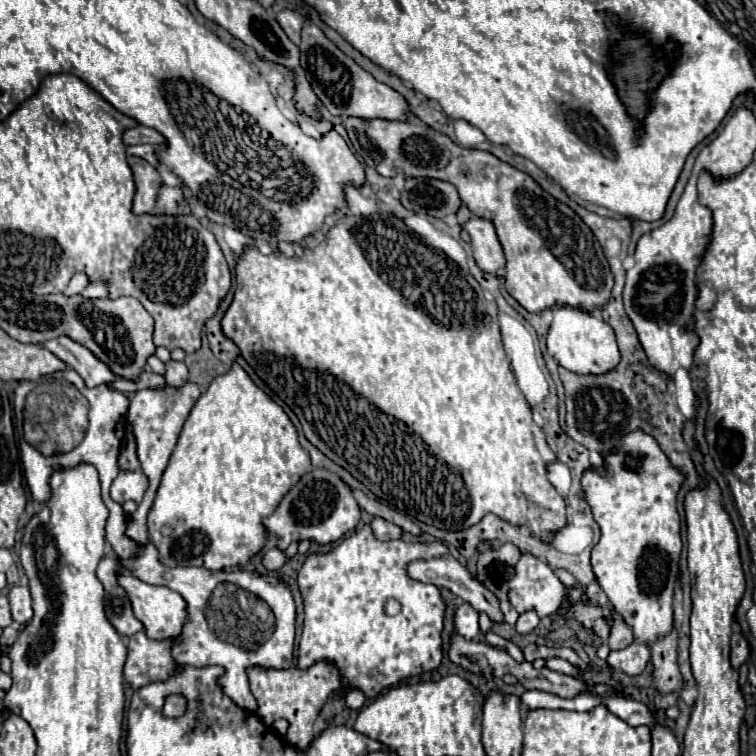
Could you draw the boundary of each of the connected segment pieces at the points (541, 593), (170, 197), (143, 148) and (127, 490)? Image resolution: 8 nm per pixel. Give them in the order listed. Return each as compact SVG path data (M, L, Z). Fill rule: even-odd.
M523 553L515 571L517 575L509 581L509 601L517 613L535 611L539 617L553 615L565 597L565 585L555 577L549 563Z
M161 187L161 193L159 193L159 199L157 199L157 205L161 207L163 213L167 215L181 215L185 209L181 205L177 205L177 201L183 201L183 195L181 195L181 189L169 189L169 187Z
M137 145L137 147L129 147L129 153L137 155L137 157L143 157L143 159L147 159L151 165L157 167L159 161L157 161L157 157L153 155L153 151L155 151L153 145Z
M141 469L121 471L115 483L111 485L111 499L117 503L125 503L129 499L135 503L141 503L145 491L147 491L147 477L143 475Z

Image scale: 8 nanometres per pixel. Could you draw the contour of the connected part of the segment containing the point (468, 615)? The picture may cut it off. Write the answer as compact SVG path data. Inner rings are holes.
M461 603L455 611L455 631L465 639L475 639L479 635L479 613L469 605Z

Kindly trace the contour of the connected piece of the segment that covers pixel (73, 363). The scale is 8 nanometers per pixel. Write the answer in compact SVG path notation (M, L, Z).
M65 335L45 341L45 343L41 343L41 347L49 349L67 367L75 369L83 377L87 387L97 387L101 383L111 383L111 381L119 379L117 375L111 375L111 371L107 371L107 365L99 363L99 359L95 359L95 355L91 355L91 351L87 351L83 345L75 343L73 339L65 337Z

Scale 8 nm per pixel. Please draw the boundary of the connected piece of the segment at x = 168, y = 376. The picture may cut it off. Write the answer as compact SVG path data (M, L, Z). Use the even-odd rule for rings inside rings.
M169 361L167 365L167 373L165 373L165 381L169 387L183 387L189 383L189 369L185 363L177 363L177 361Z

